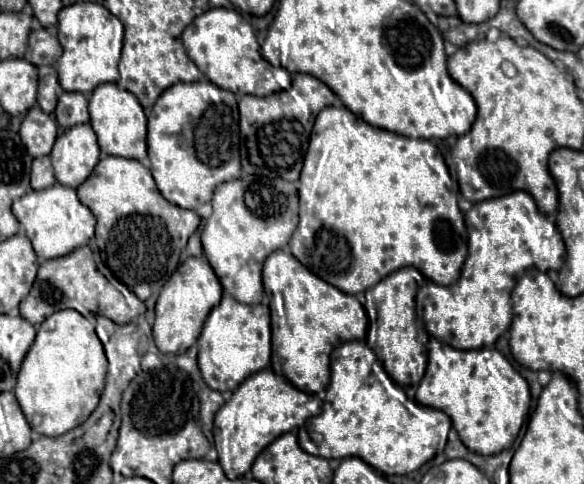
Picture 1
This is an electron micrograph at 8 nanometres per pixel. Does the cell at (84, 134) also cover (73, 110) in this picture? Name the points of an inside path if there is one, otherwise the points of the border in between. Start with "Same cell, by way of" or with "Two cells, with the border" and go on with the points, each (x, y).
Two cells, with the border (62, 130), (74, 127), (74, 125), (89, 123)

